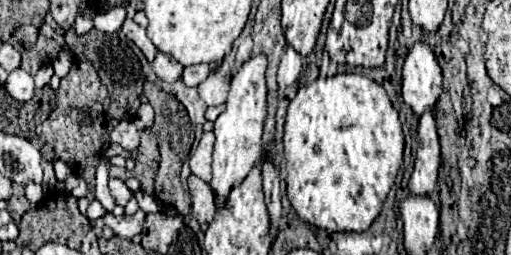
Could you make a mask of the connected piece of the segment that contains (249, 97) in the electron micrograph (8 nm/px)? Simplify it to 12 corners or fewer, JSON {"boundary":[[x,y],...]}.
{"boundary":[[263,54],[231,78],[215,120],[217,208],[261,158]]}

